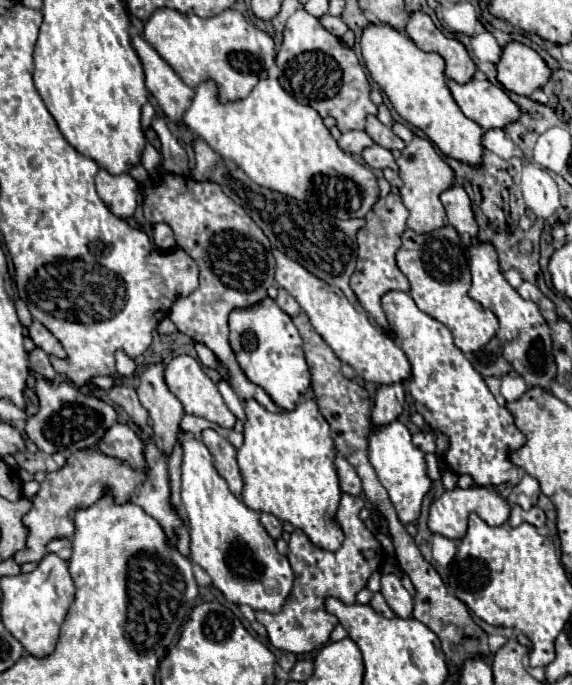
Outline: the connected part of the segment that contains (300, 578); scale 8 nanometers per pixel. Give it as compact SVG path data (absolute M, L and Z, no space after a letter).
M341 496L337 522L343 528L345 542L337 552L325 552L323 548L317 548L311 544L311 540L303 534L303 530L293 530L289 540L289 562L295 572L295 584L293 590L279 614L265 614L257 612L257 622L261 622L267 628L269 640L275 648L293 652L293 654L307 654L313 652L329 642L329 634L337 624L337 618L331 616L325 610L325 598L335 596L343 600L345 604L355 604L355 594L367 586L367 580L373 572L379 570L383 562L381 544L371 532L363 520L359 518L359 510L363 508L363 500L359 496Z

